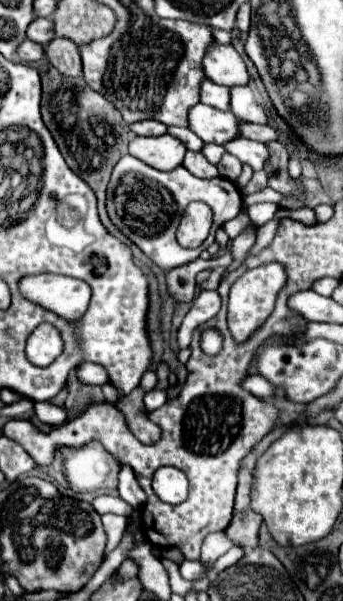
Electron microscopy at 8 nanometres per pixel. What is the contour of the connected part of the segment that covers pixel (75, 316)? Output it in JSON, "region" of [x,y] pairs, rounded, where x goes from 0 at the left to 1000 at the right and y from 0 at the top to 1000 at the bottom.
{"region":[[[157,454],[82,458],[58,468],[52,478],[70,498],[157,517],[198,537],[233,534],[262,504],[262,478],[216,461]]]}

